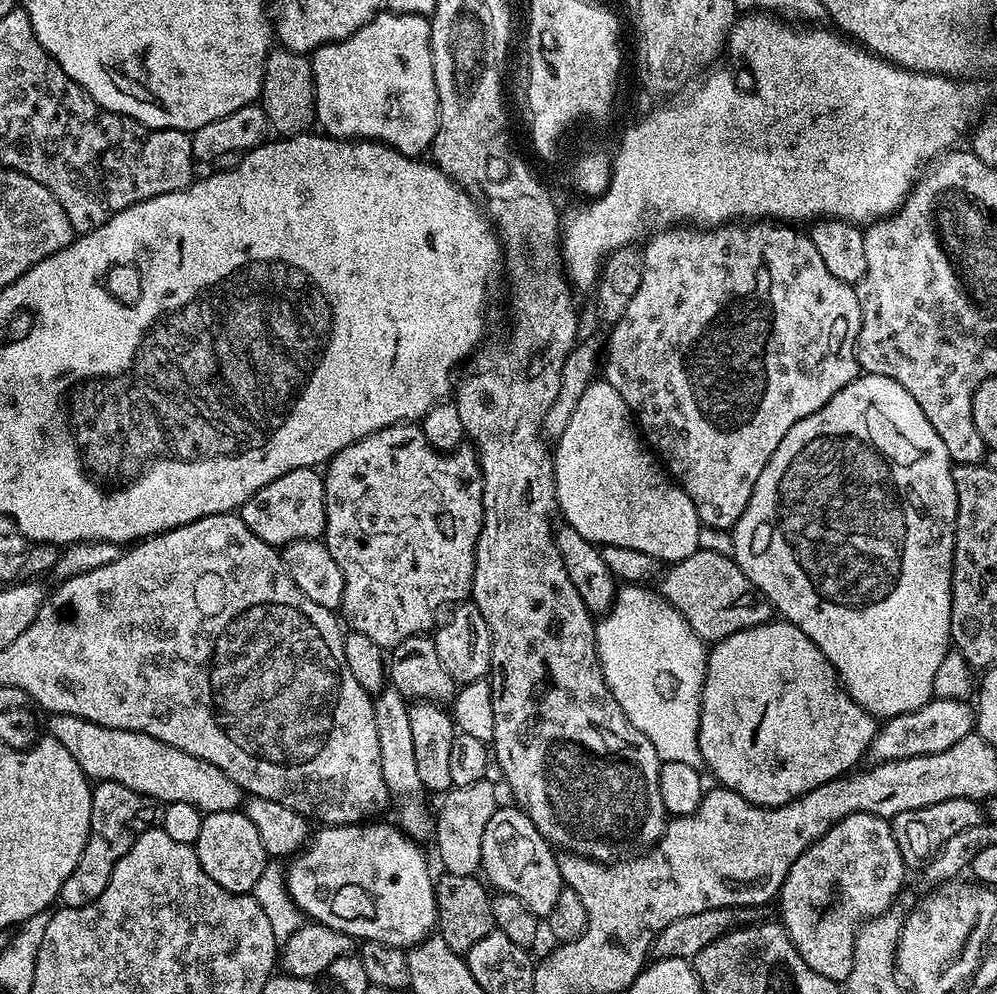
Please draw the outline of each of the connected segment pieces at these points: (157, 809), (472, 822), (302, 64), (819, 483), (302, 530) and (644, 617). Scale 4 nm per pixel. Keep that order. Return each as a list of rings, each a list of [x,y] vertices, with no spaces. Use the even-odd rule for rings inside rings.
[[[116,780],[99,781],[92,789],[88,841],[82,850],[80,864],[74,866],[70,878],[62,882],[59,903],[66,908],[81,908],[98,899],[102,890],[110,886],[110,874],[114,874],[118,858],[125,856],[137,838],[153,828],[161,816],[161,805],[151,796],[130,790],[130,786],[122,786]]]
[[[485,778],[465,788],[453,786],[443,793],[440,813],[437,811],[434,816],[434,841],[444,872],[476,876],[481,871],[482,834],[486,834],[486,822],[490,822],[498,807],[496,788],[490,781]]]
[[[283,46],[271,49],[264,63],[260,100],[268,127],[281,137],[303,136],[316,124],[316,91],[312,81],[312,62],[305,53],[291,52]]]
[[[861,374],[856,379],[851,380],[842,390],[838,390],[838,394],[834,394],[834,398],[830,398],[830,402],[826,402],[826,406],[822,406],[822,410],[810,414],[802,422],[798,422],[790,428],[786,438],[782,438],[782,442],[778,444],[778,450],[774,450],[766,470],[762,470],[762,474],[758,474],[758,482],[750,494],[750,502],[746,502],[746,510],[742,510],[742,518],[738,518],[738,522],[730,530],[730,536],[732,536],[732,549],[730,549],[730,552],[735,559],[736,565],[742,570],[742,574],[746,574],[746,578],[750,578],[750,582],[754,582],[754,586],[758,586],[758,590],[762,590],[764,597],[772,603],[773,609],[779,615],[781,612],[784,615],[781,617],[787,623],[793,624],[798,630],[802,630],[802,634],[806,634],[806,638],[810,638],[810,642],[814,642],[814,646],[818,646],[818,650],[822,650],[822,654],[826,654],[826,658],[836,668],[836,675],[840,683],[843,684],[848,696],[854,702],[858,702],[858,706],[865,708],[871,716],[877,718],[887,718],[913,712],[921,708],[928,700],[933,699],[932,683],[934,682],[934,673],[942,663],[942,658],[946,658],[946,654],[952,644],[952,627],[950,626],[952,559],[954,558],[956,519],[958,518],[958,494],[954,490],[953,467],[950,454],[946,450],[946,442],[942,442],[942,438],[938,438],[938,430],[934,430],[934,426],[930,426],[930,418],[926,418],[926,414],[922,414],[922,406],[918,406],[918,402],[914,402],[910,390],[906,390],[906,386],[902,386],[894,378],[886,378],[875,374]]]
[[[299,468],[274,478],[262,490],[258,490],[241,508],[238,514],[262,538],[262,542],[283,546],[299,540],[319,540],[326,526],[326,502],[324,501],[324,477],[316,468]]]
[[[624,584],[617,591],[611,608],[595,621],[595,625],[600,669],[626,718],[630,718],[630,722],[638,726],[646,738],[650,738],[650,746],[654,746],[661,761],[687,762],[689,766],[700,768],[704,759],[698,746],[698,726],[700,699],[708,665],[706,642],[698,638],[694,630],[690,630],[690,622],[686,622],[686,618],[682,618],[682,614],[678,614],[678,610],[674,610],[674,606],[670,606],[659,591],[639,584]]]

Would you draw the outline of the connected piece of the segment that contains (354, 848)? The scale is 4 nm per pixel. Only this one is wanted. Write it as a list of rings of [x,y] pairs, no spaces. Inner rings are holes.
[[[361,822],[358,824],[334,824],[324,826],[319,829],[320,833],[313,835],[308,843],[291,857],[290,863],[286,868],[286,879],[288,882],[288,896],[294,904],[296,904],[301,913],[309,921],[321,924],[322,926],[330,926],[330,930],[338,930],[342,934],[351,936],[357,941],[373,940],[374,942],[382,942],[389,944],[395,948],[409,949],[420,944],[428,936],[433,935],[436,928],[436,886],[434,883],[434,875],[428,869],[428,860],[424,857],[424,852],[419,843],[413,840],[405,832],[401,832],[399,827],[388,824],[376,824],[380,822]]]

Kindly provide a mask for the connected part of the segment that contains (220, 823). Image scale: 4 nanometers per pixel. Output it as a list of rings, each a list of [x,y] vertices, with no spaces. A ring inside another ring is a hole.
[[[242,810],[207,813],[194,847],[198,862],[202,862],[202,870],[206,870],[218,886],[231,892],[251,893],[258,878],[262,878],[262,870],[270,863],[269,854],[262,846],[262,838],[258,838],[258,829]]]

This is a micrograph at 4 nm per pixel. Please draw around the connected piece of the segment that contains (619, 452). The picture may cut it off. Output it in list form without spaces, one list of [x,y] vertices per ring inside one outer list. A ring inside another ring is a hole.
[[[597,378],[590,386],[586,386],[586,394],[582,394],[582,399],[579,400],[578,407],[574,409],[574,414],[570,417],[570,423],[566,426],[562,438],[555,441],[554,471],[556,473],[556,502],[559,515],[561,517],[564,515],[563,519],[566,523],[573,527],[582,538],[588,539],[590,543],[597,546],[605,544],[610,546],[630,546],[630,550],[642,550],[642,554],[650,554],[661,562],[685,560],[690,558],[690,554],[694,554],[697,548],[701,547],[700,532],[702,533],[702,525],[696,513],[694,502],[690,502],[686,490],[680,487],[658,463],[657,457],[650,451],[649,445],[645,443],[638,431],[638,424],[634,419],[632,409],[624,401],[622,394],[618,394],[618,390],[614,390],[614,386],[610,386],[607,380]]]

